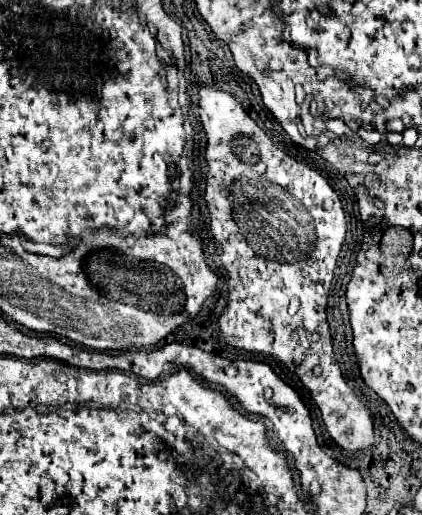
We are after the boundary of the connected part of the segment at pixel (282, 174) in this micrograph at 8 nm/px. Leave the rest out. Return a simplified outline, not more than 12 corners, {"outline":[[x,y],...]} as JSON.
{"outline":[[204,83],[220,337],[280,359],[376,439],[326,321],[340,197]]}

